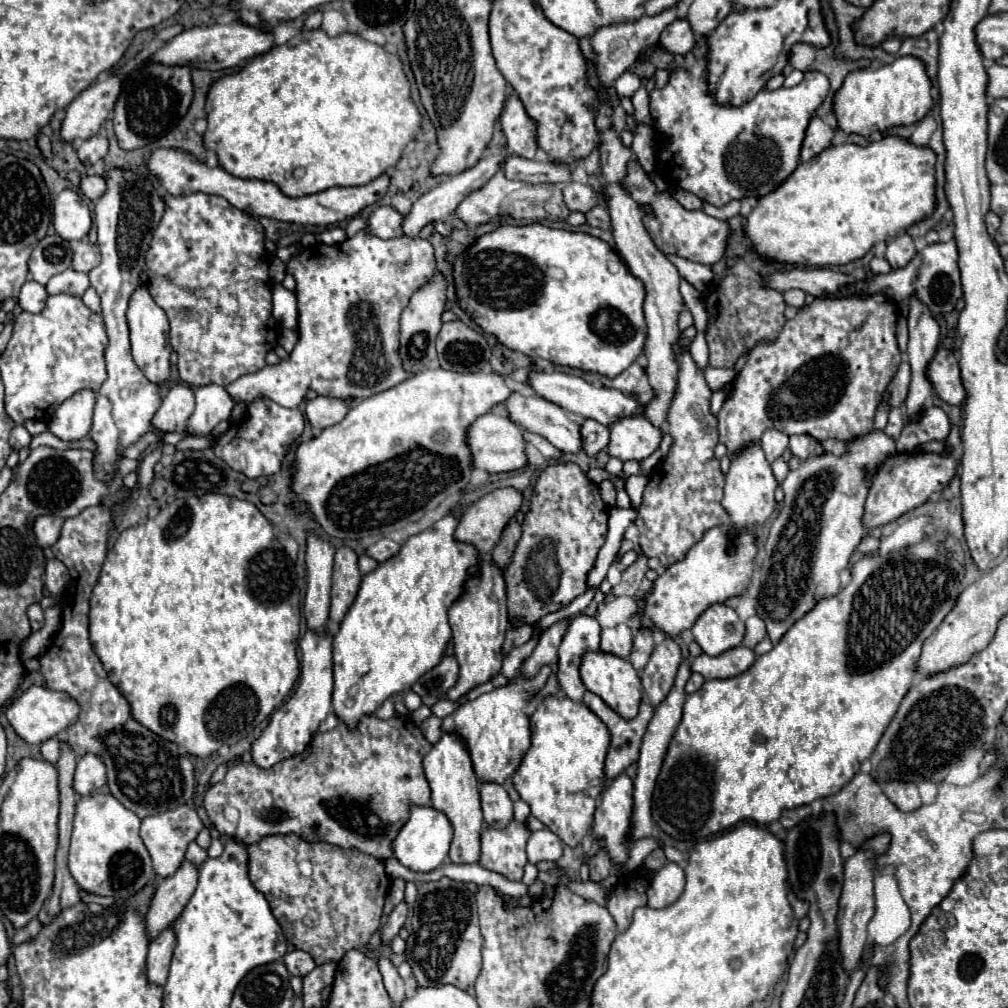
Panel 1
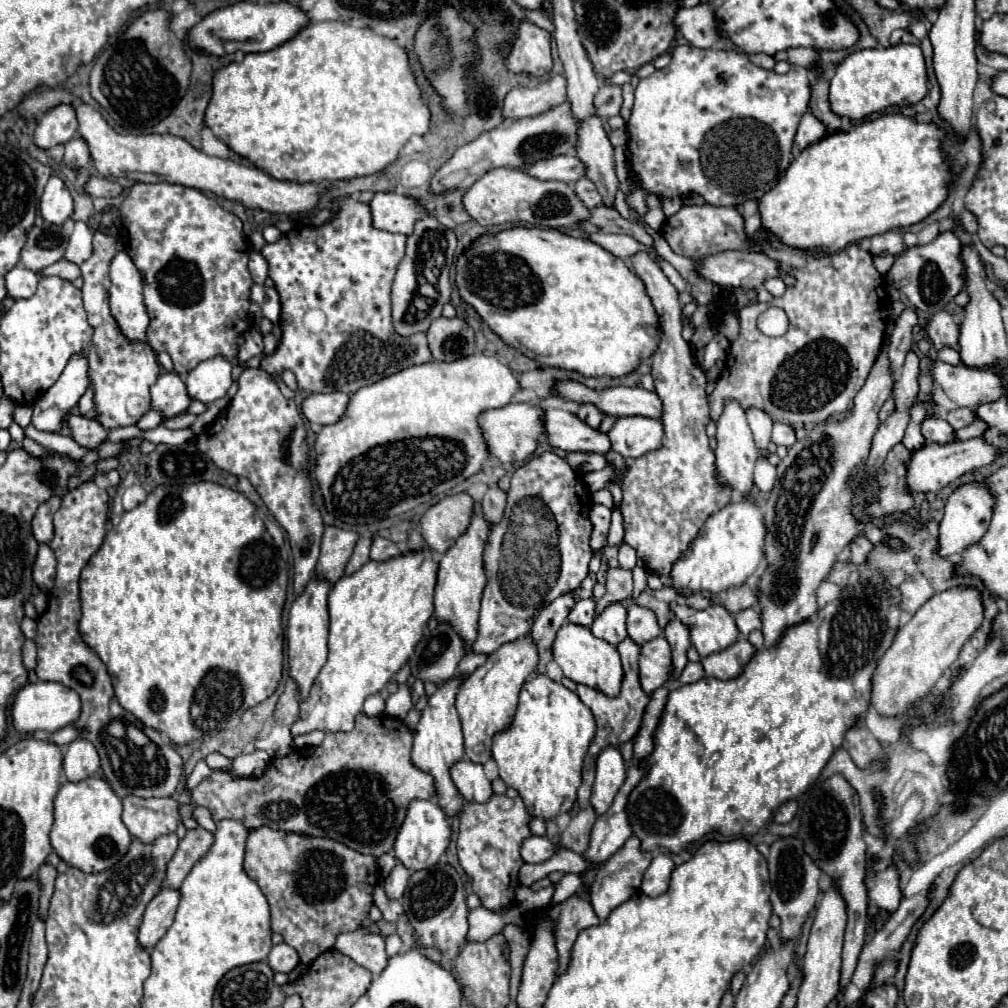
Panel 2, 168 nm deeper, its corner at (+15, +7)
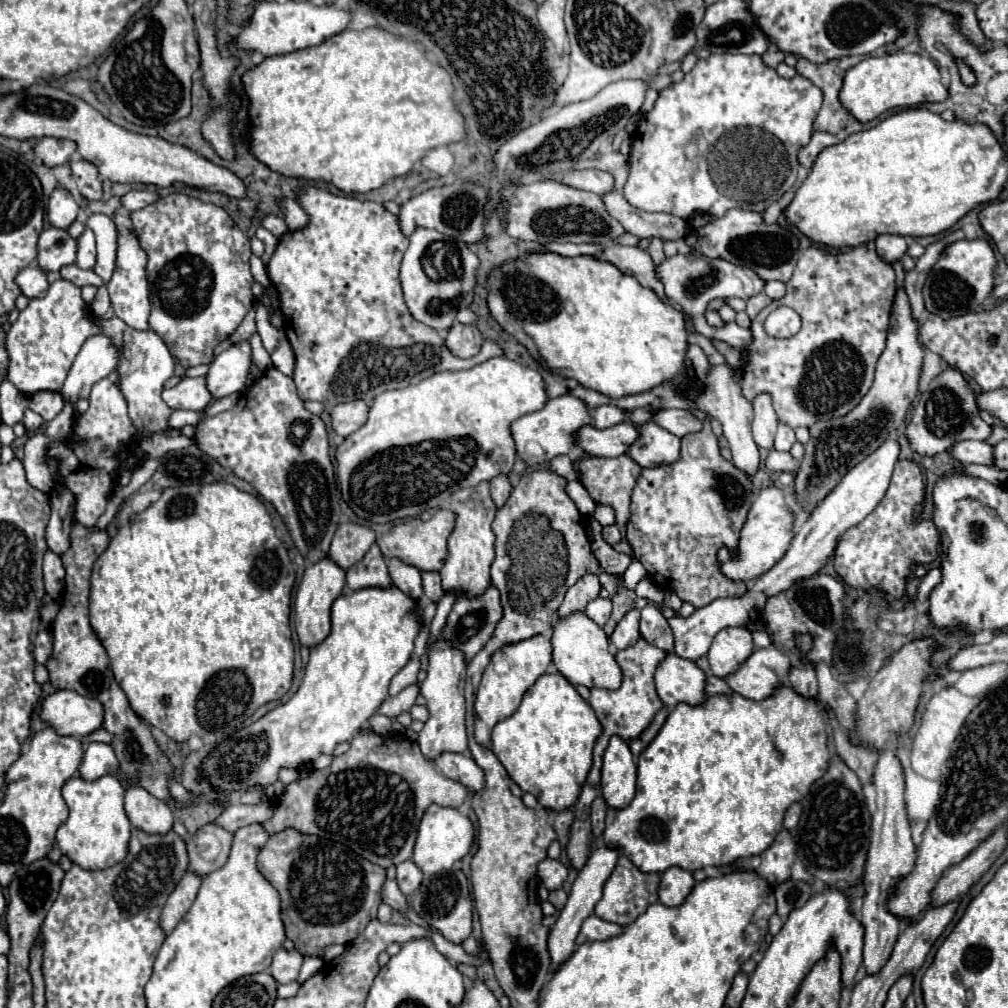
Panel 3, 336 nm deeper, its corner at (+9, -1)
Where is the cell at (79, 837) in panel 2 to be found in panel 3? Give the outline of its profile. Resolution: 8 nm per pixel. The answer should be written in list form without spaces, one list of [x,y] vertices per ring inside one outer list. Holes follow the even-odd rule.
[[[74,776],[64,782],[62,798],[70,810],[68,820],[56,832],[56,842],[62,854],[86,870],[104,870],[120,862],[128,852],[132,826],[124,812],[124,788],[118,778],[102,776],[88,782]]]

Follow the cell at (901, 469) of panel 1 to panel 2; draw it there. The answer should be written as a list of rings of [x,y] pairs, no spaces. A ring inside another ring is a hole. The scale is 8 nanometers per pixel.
[[[972,438],[966,442],[952,442],[948,446],[936,446],[926,444],[920,450],[914,450],[908,466],[906,466],[906,490],[908,492],[938,492],[940,488],[948,486],[952,480],[960,478],[966,472],[978,470],[982,466],[988,466],[996,460],[996,450],[986,444],[982,438]]]

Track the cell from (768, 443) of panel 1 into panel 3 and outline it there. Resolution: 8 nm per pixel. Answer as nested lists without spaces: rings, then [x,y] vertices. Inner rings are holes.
[[[762,392],[752,400],[754,406],[754,422],[752,422],[752,434],[754,434],[754,442],[764,448],[764,450],[772,450],[774,446],[774,434],[776,434],[776,426],[778,426],[778,418],[776,412],[772,408],[770,402],[770,394]]]

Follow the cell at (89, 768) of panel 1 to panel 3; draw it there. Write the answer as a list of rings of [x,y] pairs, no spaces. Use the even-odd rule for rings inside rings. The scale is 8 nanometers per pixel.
[[[92,742],[84,750],[84,760],[80,764],[80,776],[86,780],[94,780],[100,776],[110,774],[112,770],[118,768],[116,754],[110,744],[102,742]]]

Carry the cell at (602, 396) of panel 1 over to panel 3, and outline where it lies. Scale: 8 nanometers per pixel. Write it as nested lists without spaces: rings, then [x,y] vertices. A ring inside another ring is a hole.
[[[660,410],[654,416],[654,422],[668,432],[676,434],[678,438],[684,438],[686,434],[694,434],[702,430],[704,420],[696,418],[692,410]]]

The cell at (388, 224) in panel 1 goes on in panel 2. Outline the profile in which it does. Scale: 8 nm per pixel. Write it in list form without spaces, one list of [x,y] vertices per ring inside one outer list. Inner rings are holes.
[[[392,192],[374,194],[370,202],[370,212],[372,226],[386,232],[400,232],[404,236],[412,234],[414,222],[426,214],[416,200]]]

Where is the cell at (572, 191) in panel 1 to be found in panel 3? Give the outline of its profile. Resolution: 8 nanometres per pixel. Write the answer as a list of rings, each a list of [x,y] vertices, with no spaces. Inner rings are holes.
[[[614,190],[602,196],[606,202],[608,212],[626,228],[626,232],[638,236],[640,240],[680,240],[684,238],[686,222],[678,216],[664,214],[664,212],[644,212],[626,202],[622,192]]]

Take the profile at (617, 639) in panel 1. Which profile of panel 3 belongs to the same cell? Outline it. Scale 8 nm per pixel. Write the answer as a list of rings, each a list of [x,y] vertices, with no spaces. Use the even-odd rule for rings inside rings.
[[[630,610],[630,612],[618,622],[614,634],[610,636],[612,644],[614,644],[618,650],[624,650],[624,648],[632,646],[634,642],[638,642],[638,638],[640,638],[638,622],[640,622],[640,610]]]

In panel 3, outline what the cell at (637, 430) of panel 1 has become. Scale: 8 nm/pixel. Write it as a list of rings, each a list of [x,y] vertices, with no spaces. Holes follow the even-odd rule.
[[[648,422],[640,428],[640,438],[630,446],[628,456],[634,458],[642,468],[672,464],[680,458],[680,438],[662,426]]]

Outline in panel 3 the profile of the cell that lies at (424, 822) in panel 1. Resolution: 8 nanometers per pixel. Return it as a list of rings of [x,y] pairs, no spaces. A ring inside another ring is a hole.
[[[430,806],[424,812],[424,818],[418,828],[418,840],[414,846],[412,860],[418,864],[418,868],[424,872],[424,876],[432,876],[440,870],[452,868],[454,862],[462,860],[474,842],[474,826],[468,816],[462,816],[456,808],[444,808],[444,806]]]

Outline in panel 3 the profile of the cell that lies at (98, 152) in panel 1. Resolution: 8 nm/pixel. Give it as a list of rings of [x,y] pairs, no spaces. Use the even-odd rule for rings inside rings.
[[[72,160],[70,168],[72,168],[72,176],[78,184],[78,192],[86,200],[100,200],[102,198],[102,182],[100,182],[100,174],[98,174],[96,166],[86,160]]]

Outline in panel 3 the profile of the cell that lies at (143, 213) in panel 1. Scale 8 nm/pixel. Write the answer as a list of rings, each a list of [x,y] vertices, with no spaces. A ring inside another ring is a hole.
[[[118,318],[100,320],[100,326],[102,326],[102,332],[114,340],[116,348],[120,348],[120,364],[118,364],[120,390],[126,396],[128,414],[132,422],[136,424],[136,428],[140,430],[140,438],[168,430],[168,418],[172,410],[170,406],[166,406],[166,402],[162,402],[160,394],[162,394],[164,382],[174,376],[176,360],[170,354],[166,342],[162,342],[162,338],[154,334],[154,330],[140,332],[140,330],[126,326]]]

